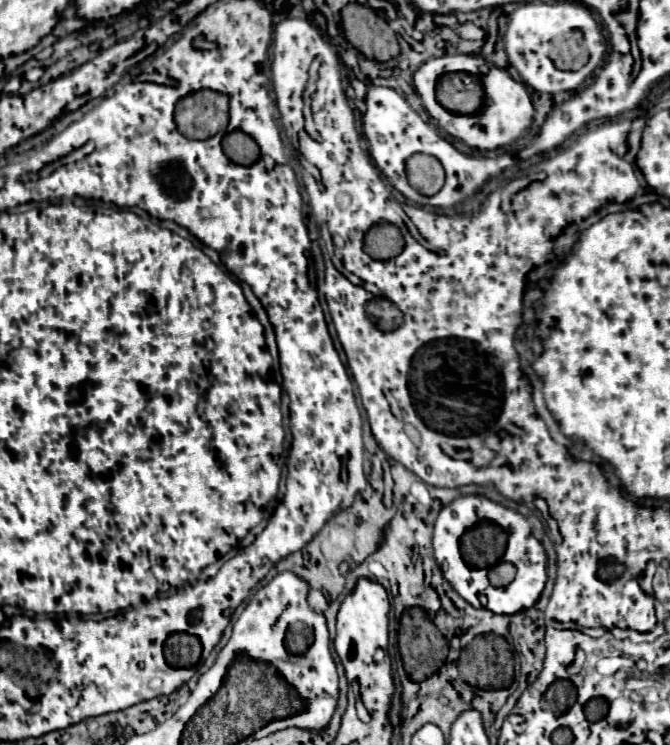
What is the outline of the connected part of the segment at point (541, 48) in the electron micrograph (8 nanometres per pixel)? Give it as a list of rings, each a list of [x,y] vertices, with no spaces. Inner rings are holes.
[[[531,1],[531,3],[521,3],[519,9],[515,9],[509,15],[509,27],[505,33],[505,51],[509,55],[509,63],[519,71],[521,79],[529,83],[535,91],[541,93],[563,93],[563,91],[573,91],[577,89],[593,71],[595,67],[603,61],[603,55],[607,51],[605,35],[601,25],[597,23],[593,11],[575,1],[561,1],[561,3],[545,3],[545,1]],[[571,29],[581,29],[584,41],[588,41],[589,61],[581,71],[559,71],[553,61],[549,59],[551,44],[550,41],[556,38],[559,33],[571,31]]]

